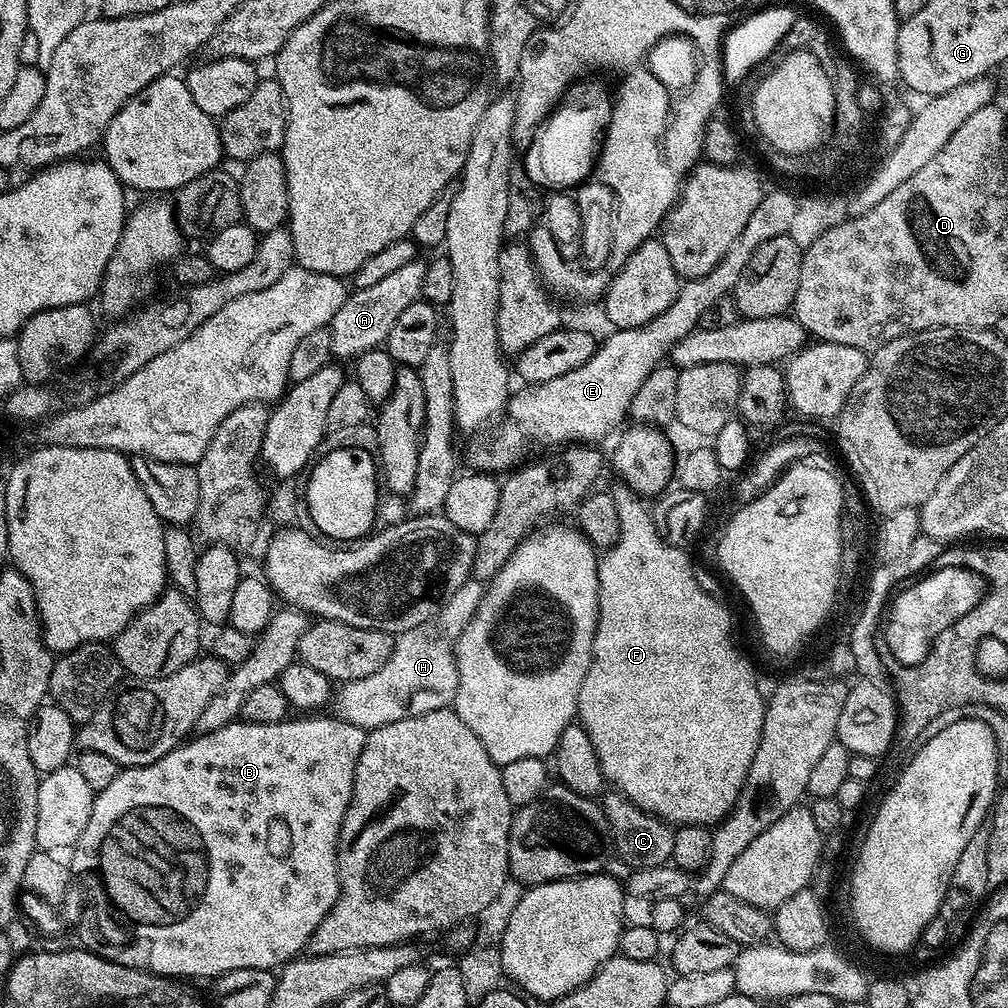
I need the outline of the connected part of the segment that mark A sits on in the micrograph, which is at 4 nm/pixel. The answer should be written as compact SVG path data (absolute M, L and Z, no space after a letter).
M417 258L406 262L406 266L401 266L376 285L356 288L353 296L352 293L345 295L342 306L338 314L334 314L330 325L330 346L333 357L340 362L345 362L344 360L352 362L371 348L381 347L387 341L394 322L398 322L402 310L406 310L406 306L421 299L420 291L427 269L428 260Z

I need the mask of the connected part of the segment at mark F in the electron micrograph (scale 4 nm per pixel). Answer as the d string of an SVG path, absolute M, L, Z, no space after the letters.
M616 482L616 485L611 485L610 491L618 506L622 534L615 546L607 549L598 560L598 620L592 643L590 670L586 670L586 678L582 678L582 690L578 690L578 723L586 730L586 734L590 734L590 742L594 742L594 750L598 754L605 781L610 782L615 791L623 792L626 798L630 798L634 806L673 826L715 826L736 805L738 794L748 777L750 762L754 762L754 754L762 738L766 696L765 693L760 693L760 684L756 681L756 672L752 669L751 662L736 649L736 644L732 641L731 614L700 585L700 580L684 553L685 549L667 544L660 537L656 524L652 521L649 505L638 498L634 490L630 490L622 482Z

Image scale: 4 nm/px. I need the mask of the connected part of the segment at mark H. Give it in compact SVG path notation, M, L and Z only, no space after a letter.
M479 583L463 584L458 594L454 594L454 598L442 606L433 620L422 622L422 626L414 626L414 630L399 633L382 670L374 670L374 674L366 678L343 681L335 689L335 715L354 726L371 730L390 722L402 722L402 718L449 707L455 701L458 690L456 643L462 630L466 630L476 616L481 595Z

